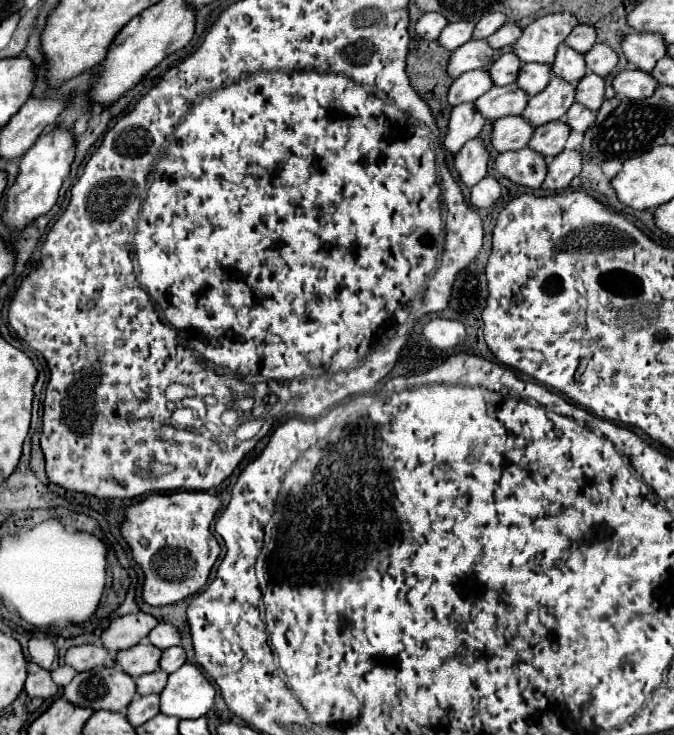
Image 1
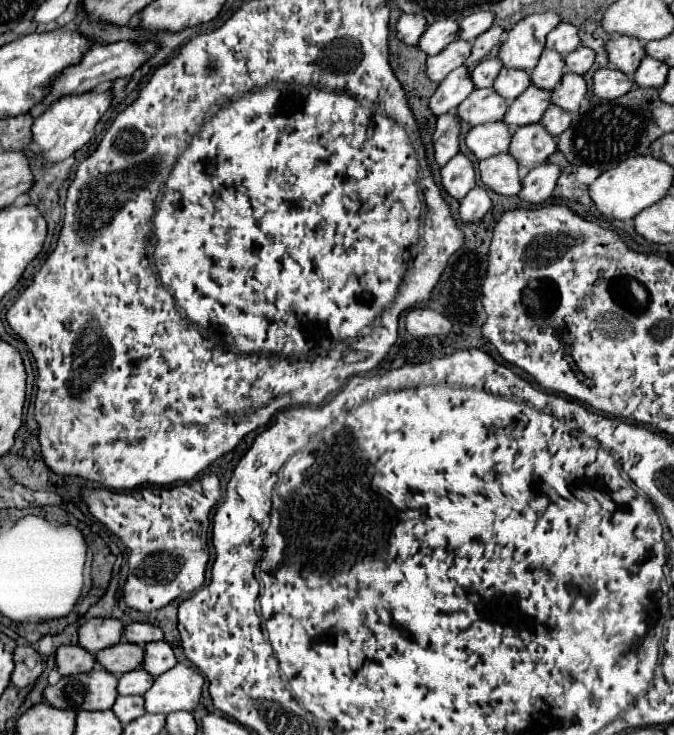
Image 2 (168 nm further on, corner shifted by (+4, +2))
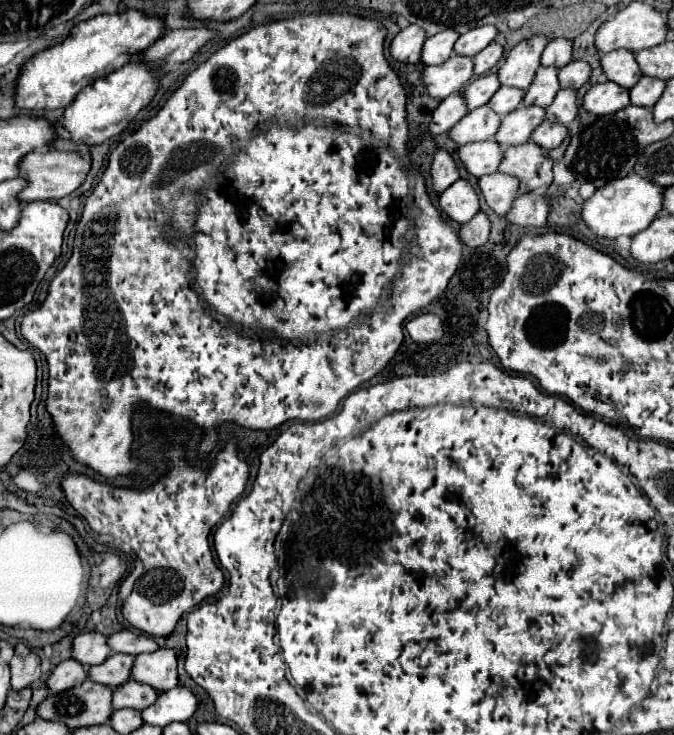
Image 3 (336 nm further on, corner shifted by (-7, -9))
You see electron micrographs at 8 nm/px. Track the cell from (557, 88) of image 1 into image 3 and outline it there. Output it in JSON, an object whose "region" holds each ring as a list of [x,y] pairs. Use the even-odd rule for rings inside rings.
{"region":[[[519,106],[515,112],[503,116],[501,128],[495,134],[495,140],[501,148],[513,144],[523,144],[531,138],[531,132],[545,120],[545,108],[539,106]]]}

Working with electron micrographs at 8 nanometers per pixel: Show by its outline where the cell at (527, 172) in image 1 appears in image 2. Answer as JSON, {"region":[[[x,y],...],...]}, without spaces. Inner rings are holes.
{"region":[[[506,153],[494,155],[478,163],[480,177],[486,187],[490,187],[498,195],[516,195],[520,191],[520,175],[518,165]]]}

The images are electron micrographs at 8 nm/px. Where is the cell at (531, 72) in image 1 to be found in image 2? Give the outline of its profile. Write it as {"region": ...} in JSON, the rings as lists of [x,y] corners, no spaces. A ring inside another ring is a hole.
{"region":[[[502,69],[494,81],[494,91],[506,101],[514,101],[530,85],[530,75],[518,69]]]}

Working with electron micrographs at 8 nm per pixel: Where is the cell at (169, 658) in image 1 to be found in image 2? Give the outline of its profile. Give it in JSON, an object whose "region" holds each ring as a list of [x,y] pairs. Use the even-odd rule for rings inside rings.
{"region":[[[152,641],[144,645],[144,659],[142,659],[142,669],[148,671],[152,677],[162,675],[164,671],[172,669],[176,665],[176,657],[172,647],[166,641]]]}

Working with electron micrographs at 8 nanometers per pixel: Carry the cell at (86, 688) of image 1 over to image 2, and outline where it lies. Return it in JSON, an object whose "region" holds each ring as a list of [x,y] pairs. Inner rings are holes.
{"region":[[[94,669],[88,673],[62,677],[56,685],[44,689],[44,701],[56,709],[74,709],[74,711],[98,711],[112,709],[116,693],[116,675]]]}

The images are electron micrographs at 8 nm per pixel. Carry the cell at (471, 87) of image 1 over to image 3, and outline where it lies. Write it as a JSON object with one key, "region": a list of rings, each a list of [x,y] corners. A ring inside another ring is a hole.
{"region":[[[455,92],[451,96],[447,96],[439,106],[437,110],[433,112],[433,120],[431,120],[431,134],[437,136],[437,134],[445,134],[451,130],[451,126],[455,126],[465,114],[469,112],[467,104],[463,104],[463,94],[461,92]]]}

